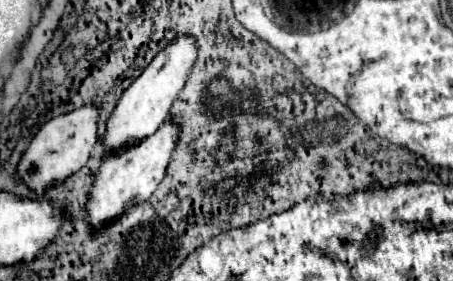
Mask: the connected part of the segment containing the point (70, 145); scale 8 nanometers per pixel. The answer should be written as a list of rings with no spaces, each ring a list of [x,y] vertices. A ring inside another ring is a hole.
[[[82,105],[80,109],[74,109],[70,113],[64,113],[44,123],[18,165],[18,175],[24,179],[24,183],[30,189],[38,189],[38,187],[46,189],[54,181],[62,181],[72,173],[76,173],[80,167],[84,167],[90,157],[90,151],[98,141],[96,133],[98,133],[100,113],[102,109],[96,105]]]

